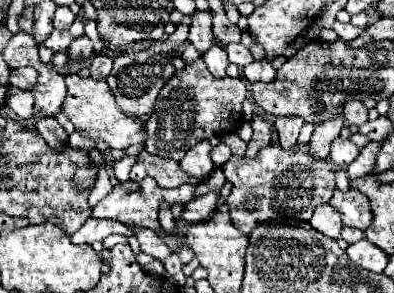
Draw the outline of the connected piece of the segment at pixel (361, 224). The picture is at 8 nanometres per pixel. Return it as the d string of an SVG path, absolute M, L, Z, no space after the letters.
M352 187L348 191L336 189L330 199L330 205L338 209L344 225L348 225L348 227L356 227L356 229L366 231L372 223L370 201L358 189L352 189Z

